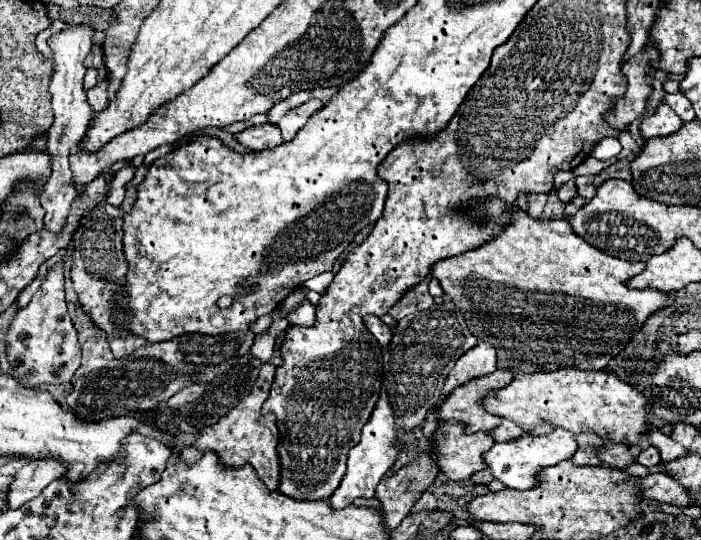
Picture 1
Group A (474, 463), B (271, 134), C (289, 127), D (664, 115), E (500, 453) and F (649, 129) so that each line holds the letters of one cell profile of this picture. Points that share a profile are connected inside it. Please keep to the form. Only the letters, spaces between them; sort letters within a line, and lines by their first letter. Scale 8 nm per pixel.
A
B
C
D F
E

